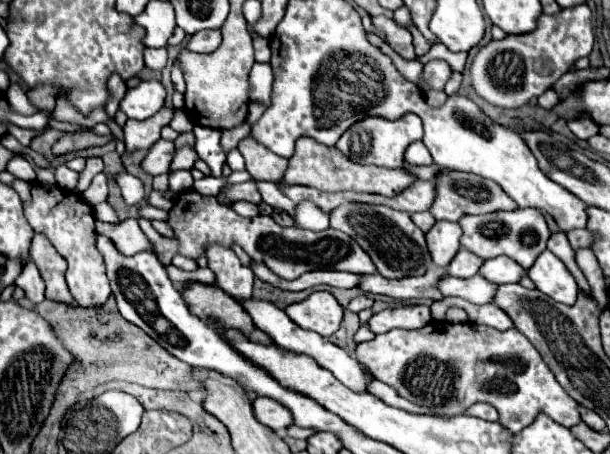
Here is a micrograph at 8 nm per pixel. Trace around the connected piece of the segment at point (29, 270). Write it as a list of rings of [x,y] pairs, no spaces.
[[[28,261],[28,265],[24,265],[22,273],[16,279],[16,285],[20,289],[24,289],[26,297],[32,303],[42,303],[44,301],[44,281],[36,269],[36,265],[32,261]]]

